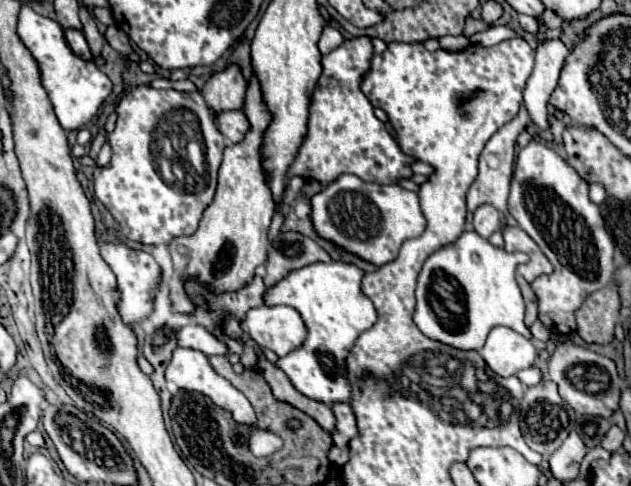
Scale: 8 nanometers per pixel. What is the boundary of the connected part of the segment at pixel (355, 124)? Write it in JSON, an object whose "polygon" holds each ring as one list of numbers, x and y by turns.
{"polygon":[[369,36,345,40,339,48,323,56,323,74,317,80,309,106,307,134,287,170,287,180,303,176,315,178,327,186,341,174,355,174,365,182,393,184,397,178,411,176,411,168,407,164,413,162,413,158,399,150,393,136,385,130,385,124,373,114,373,104,359,90,361,78,369,70,371,56,373,44]]}

